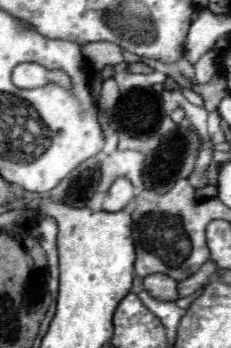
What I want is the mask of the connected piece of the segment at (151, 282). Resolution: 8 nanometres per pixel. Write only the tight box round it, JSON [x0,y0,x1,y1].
[144,275,178,301]

